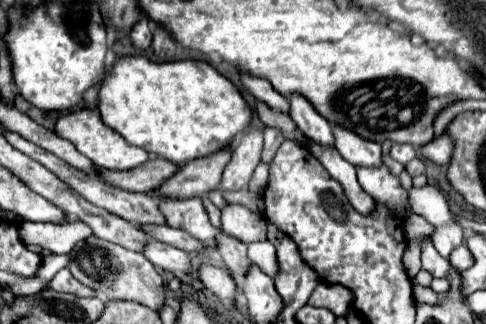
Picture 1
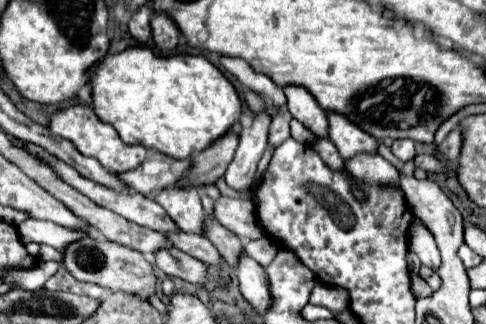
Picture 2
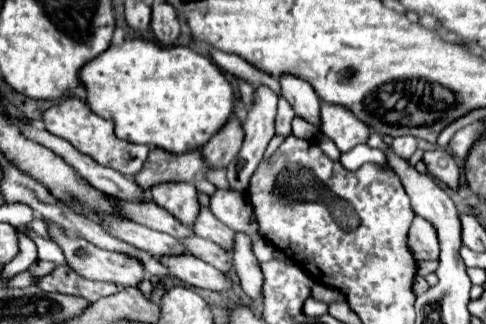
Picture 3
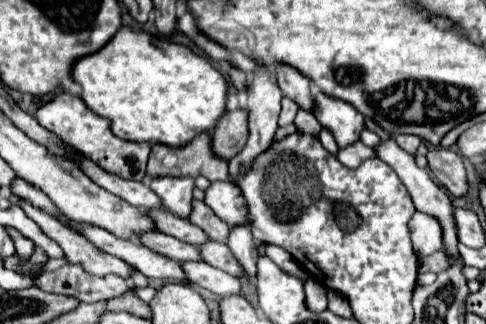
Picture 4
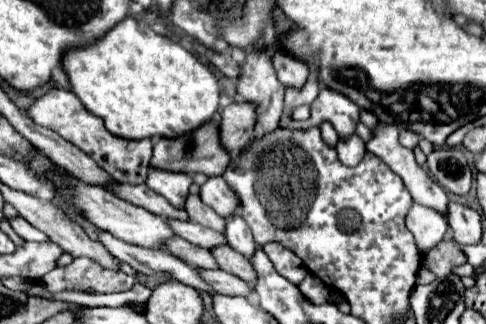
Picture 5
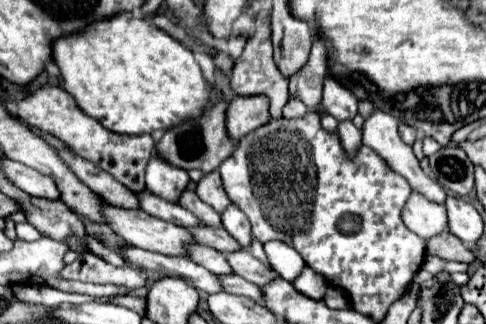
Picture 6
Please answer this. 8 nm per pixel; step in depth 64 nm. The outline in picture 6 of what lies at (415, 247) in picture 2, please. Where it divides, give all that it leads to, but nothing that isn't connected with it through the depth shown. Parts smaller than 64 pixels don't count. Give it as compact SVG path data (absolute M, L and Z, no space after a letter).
M412 190L402 208L402 220L412 232L424 236L426 240L436 236L436 232L442 232L448 224L444 204L436 204L416 190Z

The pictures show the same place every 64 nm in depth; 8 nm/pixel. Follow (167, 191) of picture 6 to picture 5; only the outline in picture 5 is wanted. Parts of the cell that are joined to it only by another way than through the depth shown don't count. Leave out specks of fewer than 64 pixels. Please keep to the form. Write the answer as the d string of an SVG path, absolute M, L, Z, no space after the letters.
M150 168L146 178L146 186L156 194L164 196L170 204L176 204L176 208L184 208L184 200L188 196L190 184L192 184L192 176L182 172L168 172L160 168Z

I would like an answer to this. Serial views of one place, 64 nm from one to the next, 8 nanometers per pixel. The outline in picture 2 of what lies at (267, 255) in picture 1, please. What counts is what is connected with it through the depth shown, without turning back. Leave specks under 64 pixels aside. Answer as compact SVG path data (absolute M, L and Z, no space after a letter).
M268 238L250 240L250 242L244 246L244 250L248 252L248 256L252 256L252 258L254 258L258 264L262 264L262 266L268 266L268 264L274 260L276 252L278 252L276 244L272 244L272 240L268 240Z

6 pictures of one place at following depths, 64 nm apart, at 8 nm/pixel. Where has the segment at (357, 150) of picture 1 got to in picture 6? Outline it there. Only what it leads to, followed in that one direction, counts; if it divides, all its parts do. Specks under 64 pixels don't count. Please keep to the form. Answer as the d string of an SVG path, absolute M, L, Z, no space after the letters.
M328 74L324 80L324 96L322 96L320 112L330 112L336 120L348 120L356 116L358 100L354 92L350 92L334 76Z

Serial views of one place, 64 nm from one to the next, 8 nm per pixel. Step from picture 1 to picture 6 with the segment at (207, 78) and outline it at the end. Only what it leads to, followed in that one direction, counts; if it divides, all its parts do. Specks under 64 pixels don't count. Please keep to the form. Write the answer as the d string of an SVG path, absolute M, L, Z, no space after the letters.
M118 12L116 16L90 22L72 34L56 38L52 42L52 60L60 68L64 90L76 100L78 108L116 134L168 130L186 118L200 116L204 106L208 106L210 86L204 80L190 48L154 26L150 20L136 18L132 12Z

